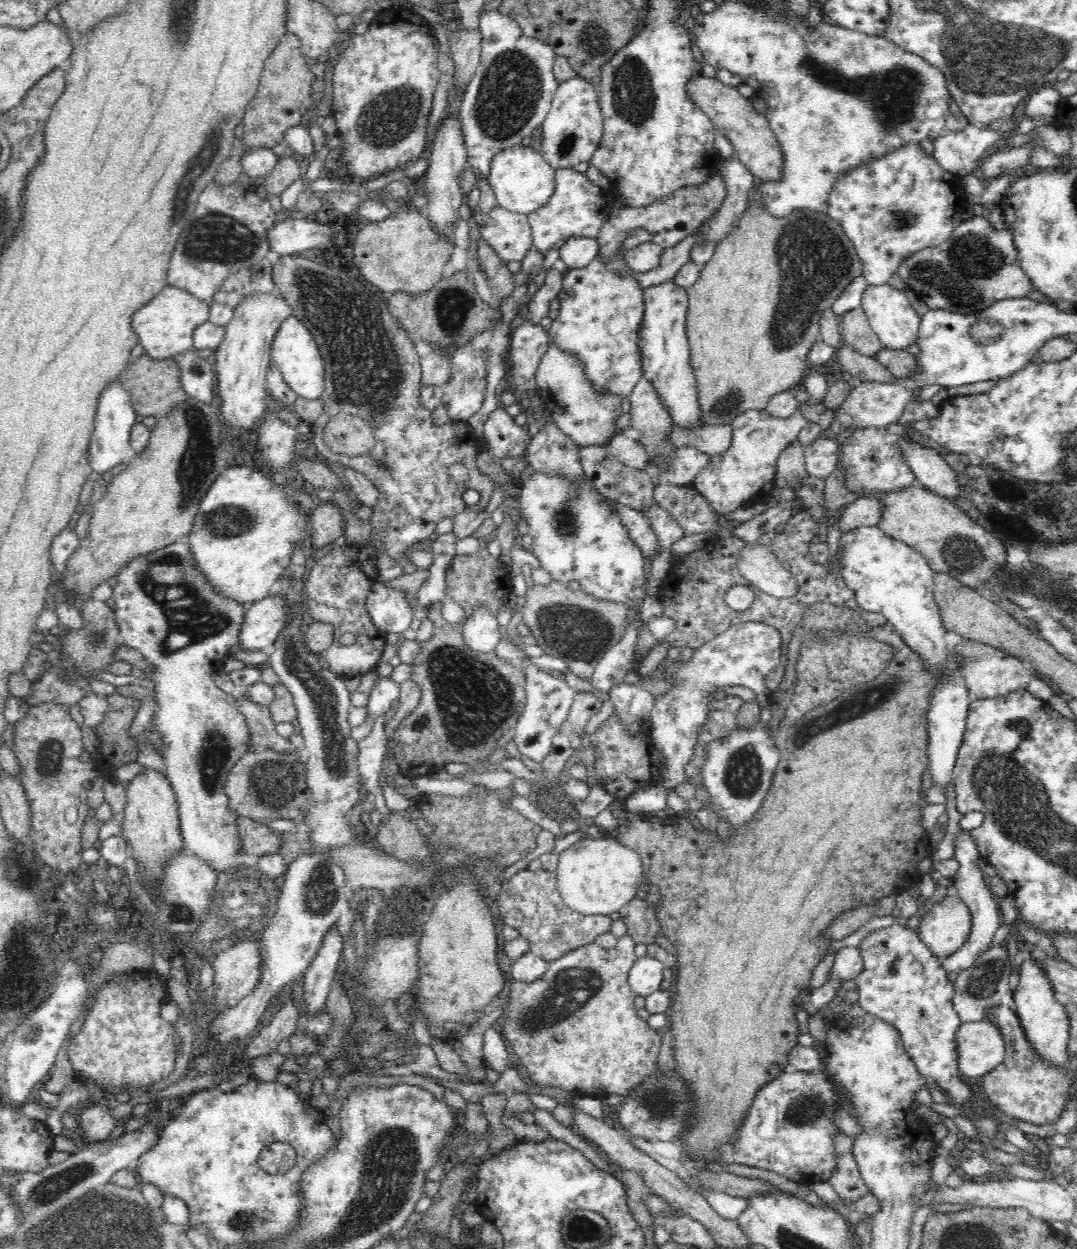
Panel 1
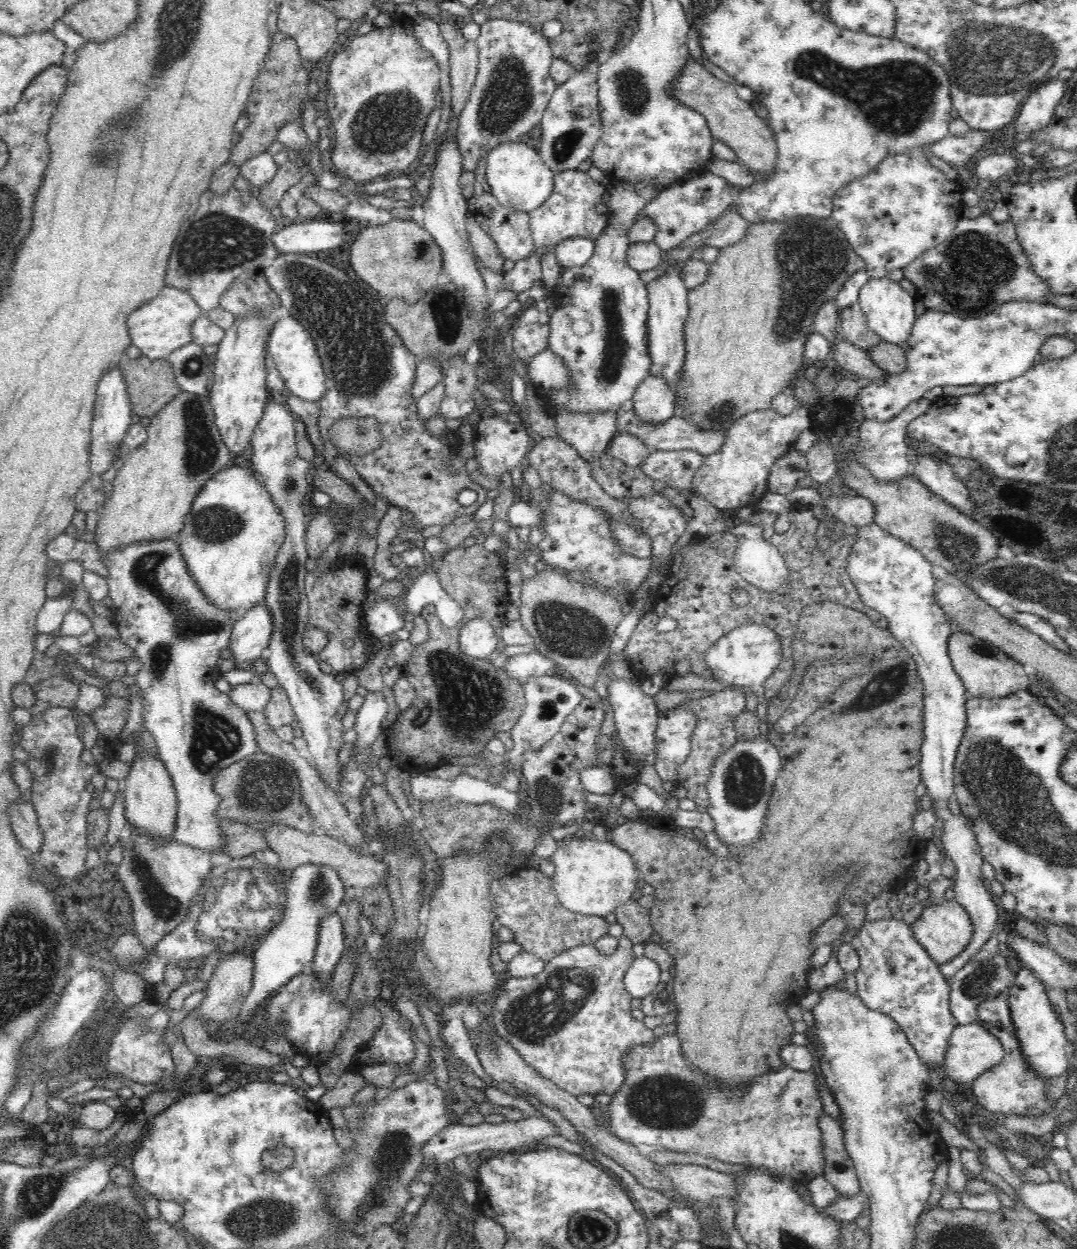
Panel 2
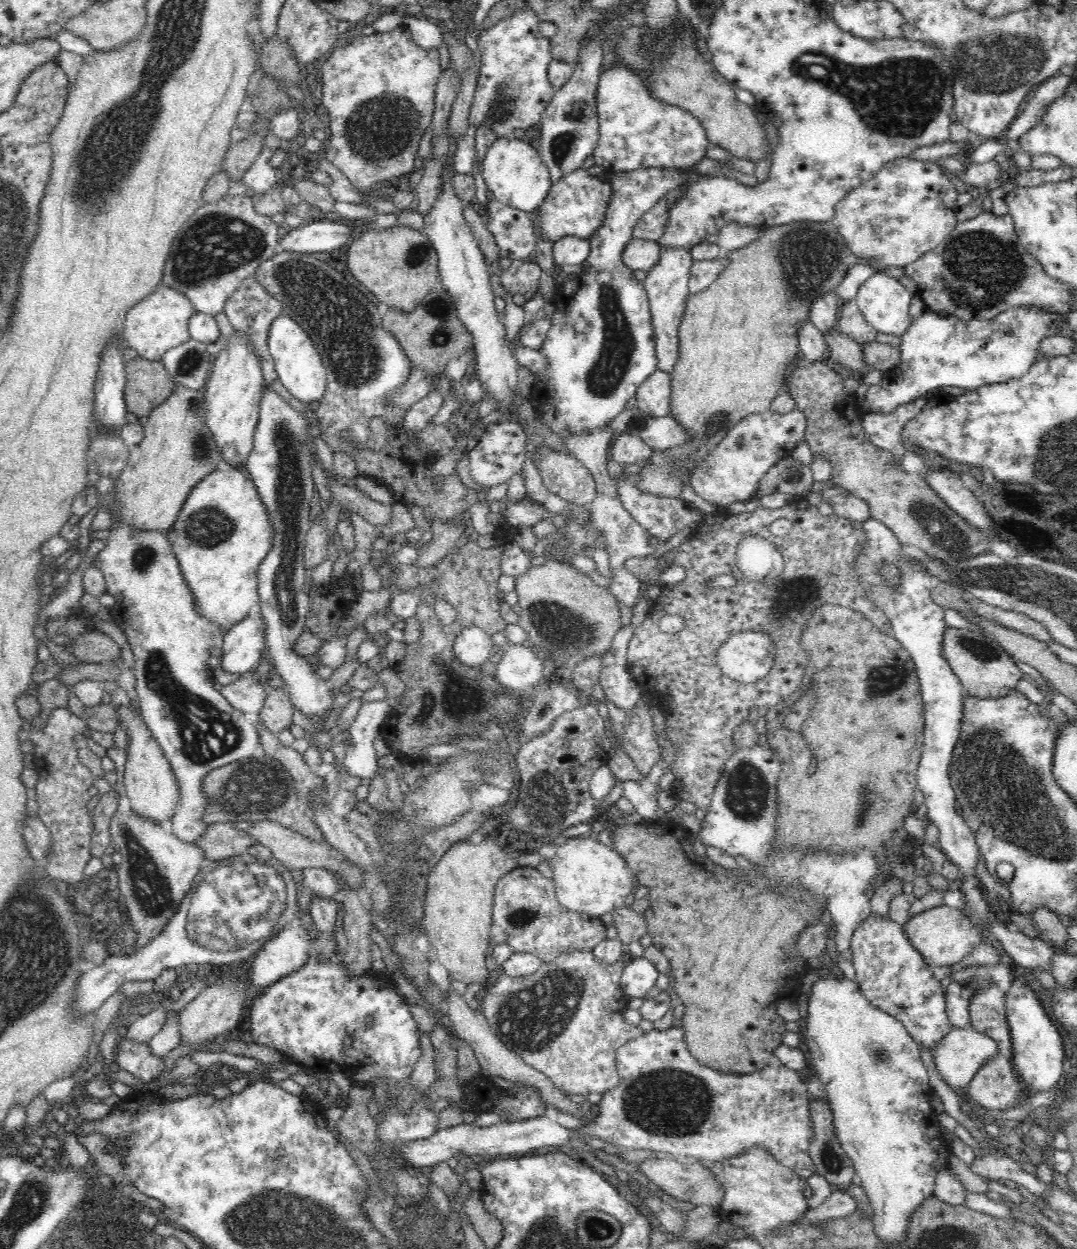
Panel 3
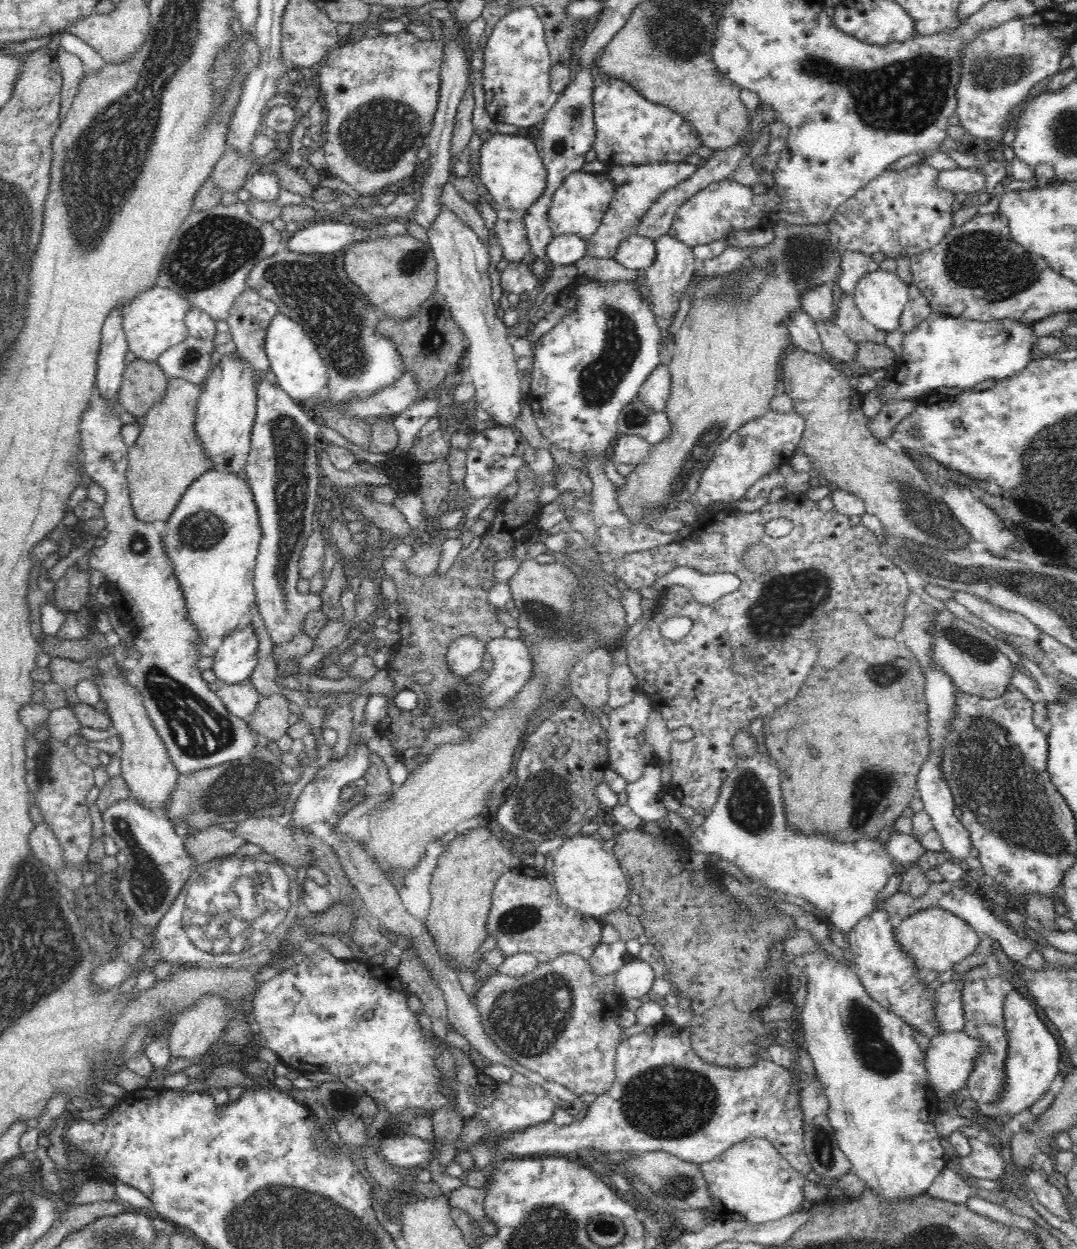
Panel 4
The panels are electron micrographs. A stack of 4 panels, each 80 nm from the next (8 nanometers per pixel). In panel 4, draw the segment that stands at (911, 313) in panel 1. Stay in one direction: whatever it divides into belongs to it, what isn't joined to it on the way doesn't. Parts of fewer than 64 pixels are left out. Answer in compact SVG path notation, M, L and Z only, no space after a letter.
M876 266L876 270L862 275L853 290L853 297L862 316L882 331L892 332L899 327L909 288L898 277Z

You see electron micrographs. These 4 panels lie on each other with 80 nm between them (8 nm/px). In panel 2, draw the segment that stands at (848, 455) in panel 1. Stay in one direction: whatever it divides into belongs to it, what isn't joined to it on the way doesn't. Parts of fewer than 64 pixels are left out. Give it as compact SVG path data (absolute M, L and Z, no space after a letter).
M922 398L911 403L910 406L904 408L898 416L888 422L881 422L880 420L864 420L861 428L858 431L858 444L856 444L857 458L859 462L872 472L874 479L880 481L893 481L901 479L902 477L910 475L908 471L908 462L906 455L908 451L907 445L904 443L907 435L908 426L912 420L926 414L931 406L931 402Z

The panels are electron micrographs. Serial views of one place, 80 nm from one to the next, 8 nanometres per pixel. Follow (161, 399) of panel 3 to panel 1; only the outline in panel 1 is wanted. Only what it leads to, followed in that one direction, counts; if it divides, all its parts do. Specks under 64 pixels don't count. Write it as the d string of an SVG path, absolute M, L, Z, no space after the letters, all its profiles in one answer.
M145 352L131 358L126 368L120 373L120 382L128 392L136 415L141 417L154 416L163 418L178 404L184 404L184 400L190 398L184 391L180 379L179 366L175 358L154 359Z

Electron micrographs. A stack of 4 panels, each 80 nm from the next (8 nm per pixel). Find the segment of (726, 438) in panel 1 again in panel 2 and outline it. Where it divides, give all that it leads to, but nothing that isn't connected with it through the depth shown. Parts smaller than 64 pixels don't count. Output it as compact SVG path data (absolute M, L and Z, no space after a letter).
M618 410L617 418L618 434L629 433L633 436L640 437L644 441L644 445L654 449L654 453L670 453L674 451L692 450L704 456L710 456L716 452L720 452L722 443L728 434L726 431L714 432L702 430L696 425L691 424L686 419L680 417L672 417L666 420L664 424L647 424L643 422L634 410Z

